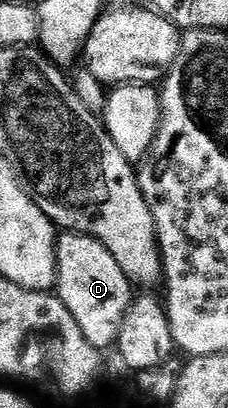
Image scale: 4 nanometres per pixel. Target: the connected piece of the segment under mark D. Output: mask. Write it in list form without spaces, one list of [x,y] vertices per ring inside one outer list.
[[[64,231],[56,242],[56,268],[60,302],[74,315],[74,323],[82,327],[82,335],[90,339],[95,349],[108,351],[111,345],[113,348],[120,340],[120,328],[134,300],[134,286],[122,267],[118,267],[114,255],[110,255],[95,237]]]

